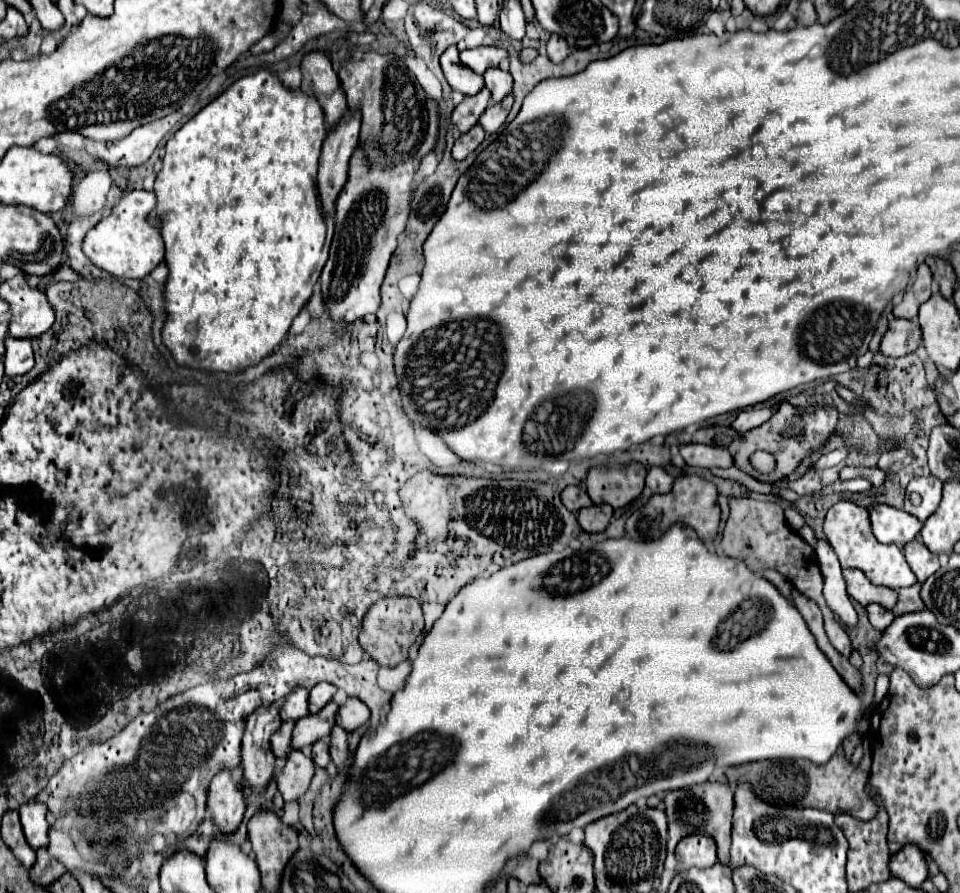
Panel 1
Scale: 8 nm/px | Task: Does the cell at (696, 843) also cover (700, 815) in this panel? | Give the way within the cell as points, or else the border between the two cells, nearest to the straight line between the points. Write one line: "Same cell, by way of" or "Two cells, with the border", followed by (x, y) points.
Two cells, with the border (679, 842), (683, 838), (686, 838), (687, 836), (690, 836), (694, 833), (710, 836), (716, 842), (718, 863)

